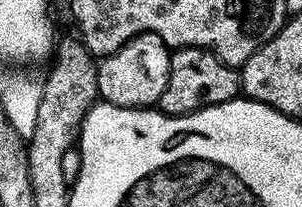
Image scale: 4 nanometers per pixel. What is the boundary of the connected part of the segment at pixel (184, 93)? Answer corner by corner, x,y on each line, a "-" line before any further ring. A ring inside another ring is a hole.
188,45
185,49
170,52
167,87
163,87
163,95
158,99
156,108
172,117
182,117
197,109
234,101
242,93
240,68
223,63
223,59
211,51

